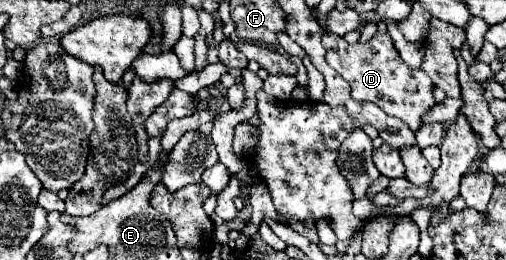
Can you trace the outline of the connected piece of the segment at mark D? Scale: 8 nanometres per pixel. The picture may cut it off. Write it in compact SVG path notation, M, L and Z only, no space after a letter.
M323 33L321 43L327 49L325 61L335 71L339 71L343 79L347 79L347 83L351 85L351 97L355 101L371 101L377 107L381 107L387 115L407 123L409 129L419 131L425 113L437 103L433 97L435 85L421 67L411 69L403 63L389 33L375 33L373 39L369 39L367 43L353 43L353 45L349 45L339 35Z

